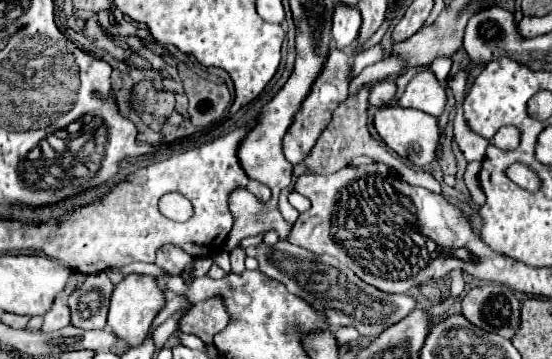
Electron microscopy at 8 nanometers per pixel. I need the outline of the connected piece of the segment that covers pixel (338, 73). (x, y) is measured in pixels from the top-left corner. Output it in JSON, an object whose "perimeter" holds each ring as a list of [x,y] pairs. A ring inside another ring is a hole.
{"perimeter":[[[336,48],[330,49],[329,56],[323,67],[323,74],[315,80],[311,94],[301,104],[301,110],[295,114],[295,120],[293,120],[287,136],[283,138],[283,154],[291,164],[299,164],[309,156],[311,148],[315,146],[315,140],[323,134],[323,128],[327,128],[327,124],[331,122],[331,116],[333,116],[335,108],[347,98],[351,62],[352,58],[347,53]]]}

